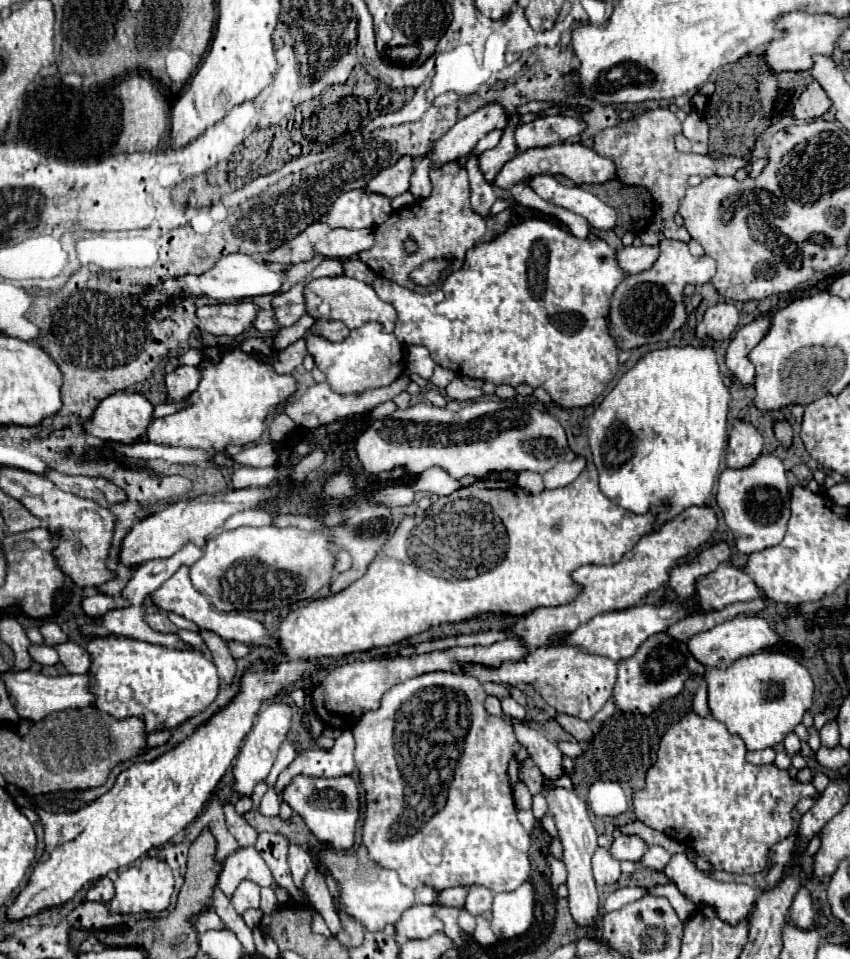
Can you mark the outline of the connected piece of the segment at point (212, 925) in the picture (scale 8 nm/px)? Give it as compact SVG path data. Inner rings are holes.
M204 907L200 913L194 913L192 917L190 917L190 925L196 929L196 933L206 933L206 931L210 931L210 929L214 929L214 931L222 931L222 929L228 929L226 927L226 923L218 917L218 913L216 913L216 909L214 907Z

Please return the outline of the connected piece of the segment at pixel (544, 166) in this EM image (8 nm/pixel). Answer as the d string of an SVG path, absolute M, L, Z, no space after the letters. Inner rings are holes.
M560 143L552 147L542 147L542 149L528 149L508 161L496 176L493 184L502 188L510 189L513 185L530 179L532 175L540 173L550 173L550 175L564 175L572 179L574 183L604 183L614 177L614 165L610 159L600 157L594 153L590 147L584 147L582 143Z

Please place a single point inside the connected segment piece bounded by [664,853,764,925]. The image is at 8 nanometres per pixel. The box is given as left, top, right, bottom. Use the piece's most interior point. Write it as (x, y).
(732, 902)

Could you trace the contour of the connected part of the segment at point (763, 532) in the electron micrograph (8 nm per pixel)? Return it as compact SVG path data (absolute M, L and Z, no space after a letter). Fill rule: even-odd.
M762 453L748 467L722 471L718 481L718 507L736 537L738 551L756 553L778 545L790 519L790 489L782 461L770 453Z

